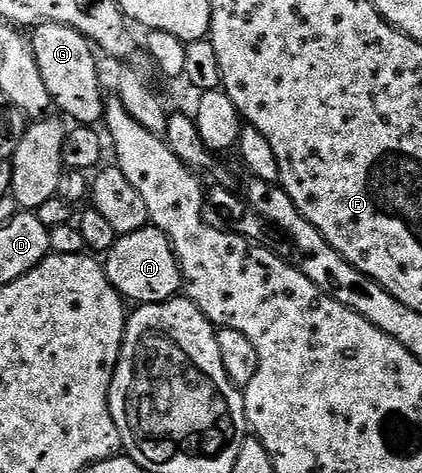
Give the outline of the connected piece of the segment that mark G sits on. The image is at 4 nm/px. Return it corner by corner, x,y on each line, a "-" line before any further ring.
56,22
39,23
30,31
29,37
37,68
41,68
41,80
45,80
45,88
49,88
54,109
59,109
60,115
68,114
72,123
81,126
94,127
102,123
105,118
105,93
92,43
81,32

